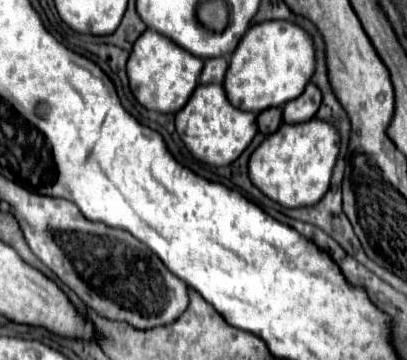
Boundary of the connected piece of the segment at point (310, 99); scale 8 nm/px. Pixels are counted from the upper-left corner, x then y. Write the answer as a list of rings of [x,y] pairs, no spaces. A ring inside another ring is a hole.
[[[310,83],[298,99],[292,99],[290,103],[286,103],[282,107],[284,121],[286,123],[302,123],[302,121],[308,121],[310,117],[316,115],[320,103],[322,103],[322,93],[318,91],[318,87],[314,87],[314,83]]]

